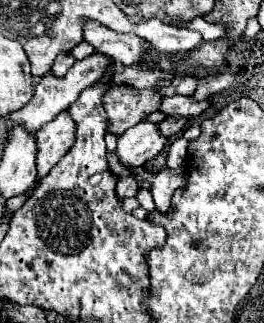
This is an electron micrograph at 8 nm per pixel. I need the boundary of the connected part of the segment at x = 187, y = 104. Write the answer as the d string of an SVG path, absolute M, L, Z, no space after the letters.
M173 95L173 97L165 97L165 101L161 103L161 113L165 115L183 115L183 117L191 117L191 115L199 115L203 113L207 107L211 105L211 101L203 101L203 103L195 103L191 97L183 97L183 95Z

